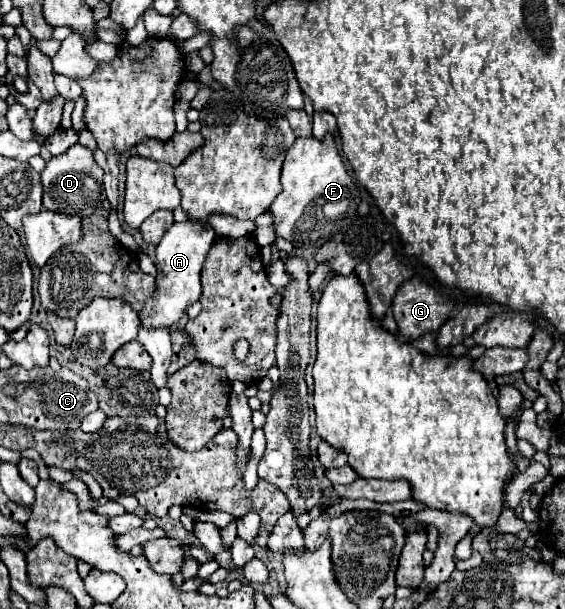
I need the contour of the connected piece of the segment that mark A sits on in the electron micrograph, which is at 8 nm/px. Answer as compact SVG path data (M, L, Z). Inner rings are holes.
M184 221L174 223L162 237L162 241L156 247L156 291L146 301L144 309L138 313L144 327L170 327L178 323L178 319L184 315L188 305L192 301L198 301L202 289L200 289L200 271L206 261L206 255L210 247L216 241L216 231L204 223L198 221Z

